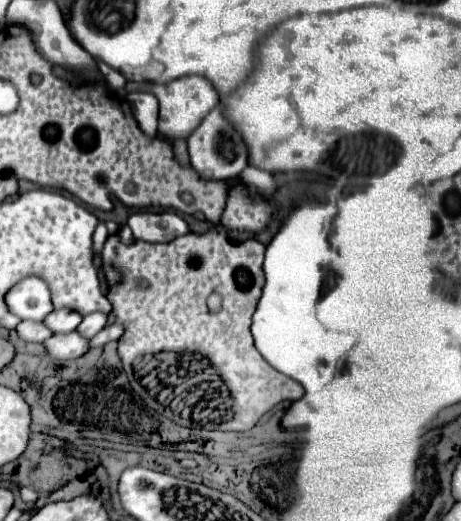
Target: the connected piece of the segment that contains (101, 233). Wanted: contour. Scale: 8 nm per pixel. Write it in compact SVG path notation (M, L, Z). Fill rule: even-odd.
M100 221L100 223L98 223L98 227L96 227L96 231L94 231L94 253L100 253L100 251L102 251L102 245L104 245L106 237L108 237L106 223L104 223L104 221Z

